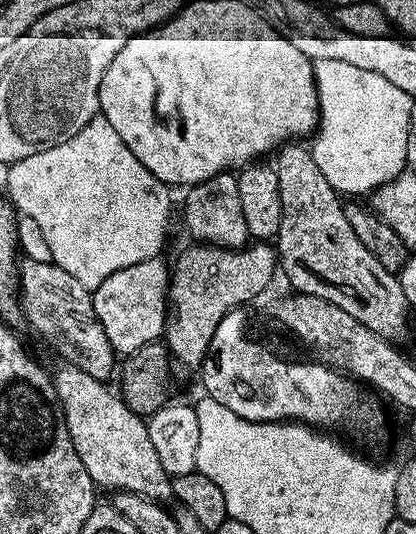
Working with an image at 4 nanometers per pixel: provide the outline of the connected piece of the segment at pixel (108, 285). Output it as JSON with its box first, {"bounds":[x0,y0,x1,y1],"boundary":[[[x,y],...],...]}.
{"bounds":[91,256,171,355],"boundary":[[[156,256],[141,260],[141,264],[129,264],[129,268],[113,272],[113,276],[94,287],[91,299],[95,315],[101,328],[105,328],[105,336],[109,336],[116,355],[131,355],[143,345],[163,338],[167,323],[167,285],[171,283],[171,276],[168,263],[161,259]]]}

